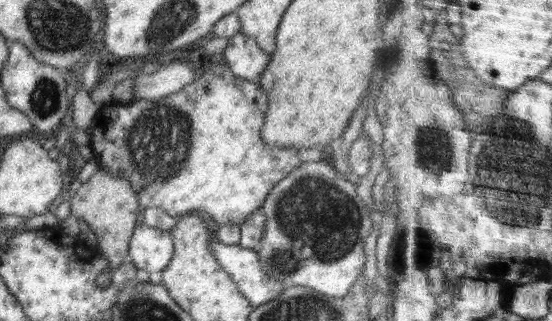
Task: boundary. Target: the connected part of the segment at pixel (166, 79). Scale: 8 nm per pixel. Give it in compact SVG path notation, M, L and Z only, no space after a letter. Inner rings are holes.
M172 60L171 64L154 73L139 76L133 87L135 98L156 100L182 90L197 75L190 65Z

